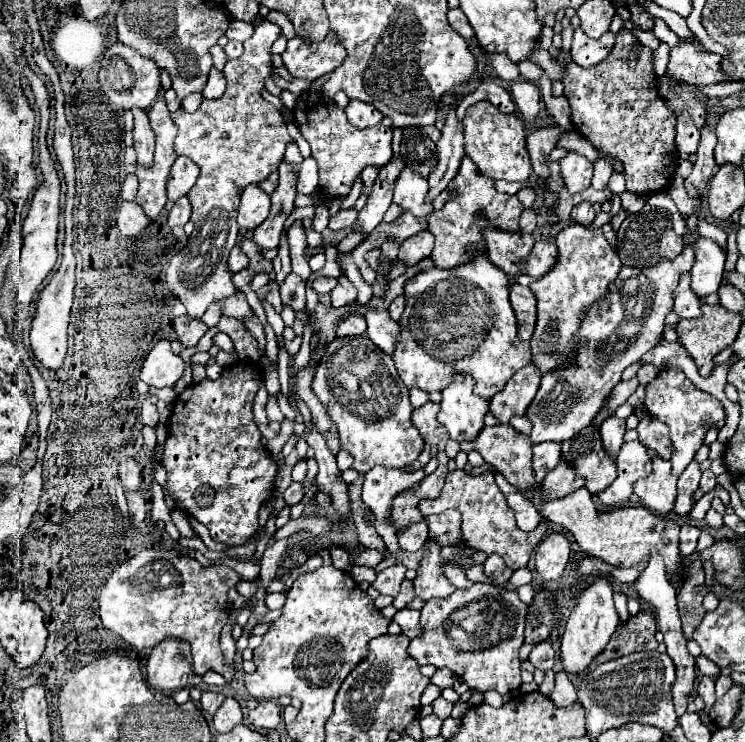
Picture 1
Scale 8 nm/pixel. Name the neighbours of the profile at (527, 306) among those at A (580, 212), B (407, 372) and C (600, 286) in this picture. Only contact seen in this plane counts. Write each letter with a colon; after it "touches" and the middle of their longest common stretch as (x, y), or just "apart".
A: apart
B: touches (515, 317)
C: touches (536, 312)

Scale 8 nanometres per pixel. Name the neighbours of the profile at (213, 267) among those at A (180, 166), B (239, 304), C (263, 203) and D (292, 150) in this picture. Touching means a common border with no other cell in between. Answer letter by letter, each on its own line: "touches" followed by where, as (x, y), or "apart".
A: touches (196, 165)
B: touches (228, 296)
C: touches (238, 205)
D: touches (285, 150)

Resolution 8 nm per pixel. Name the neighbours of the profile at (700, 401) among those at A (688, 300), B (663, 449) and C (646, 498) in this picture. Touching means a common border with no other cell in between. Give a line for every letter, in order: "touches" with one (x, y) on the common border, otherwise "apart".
A: apart
B: touches (669, 432)
C: touches (671, 466)

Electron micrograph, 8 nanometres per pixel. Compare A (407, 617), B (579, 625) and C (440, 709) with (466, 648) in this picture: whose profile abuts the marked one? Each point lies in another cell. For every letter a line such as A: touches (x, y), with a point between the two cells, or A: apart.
A: touches (419, 626)
B: apart
C: apart

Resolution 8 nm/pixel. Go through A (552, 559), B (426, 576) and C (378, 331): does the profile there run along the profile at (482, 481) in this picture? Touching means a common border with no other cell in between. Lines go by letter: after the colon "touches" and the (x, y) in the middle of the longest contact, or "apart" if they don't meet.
A: touches (538, 543)
B: apart
C: apart

